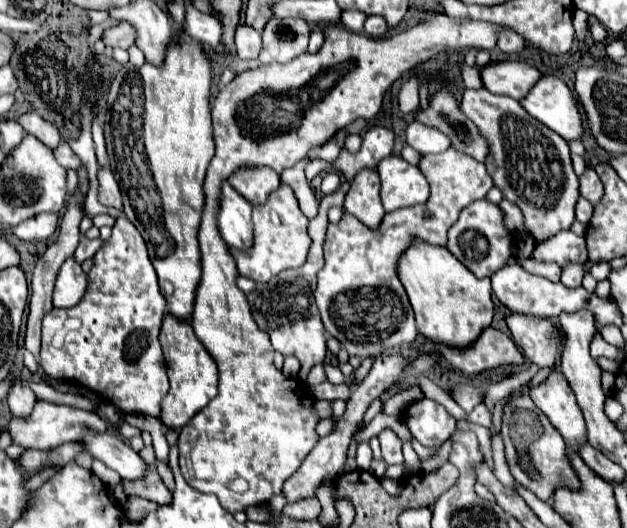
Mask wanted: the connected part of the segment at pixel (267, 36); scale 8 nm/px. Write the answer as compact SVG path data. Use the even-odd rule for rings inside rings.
M269 19L263 29L261 63L287 63L307 51L309 23L303 19Z

